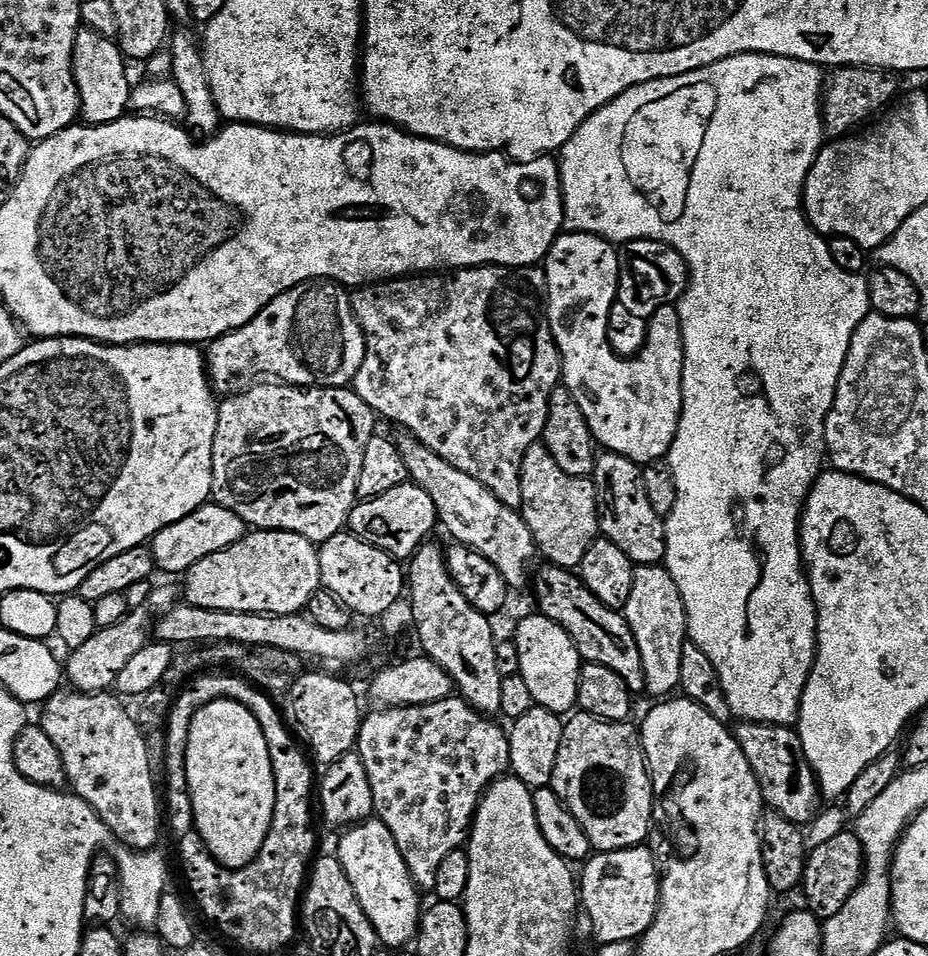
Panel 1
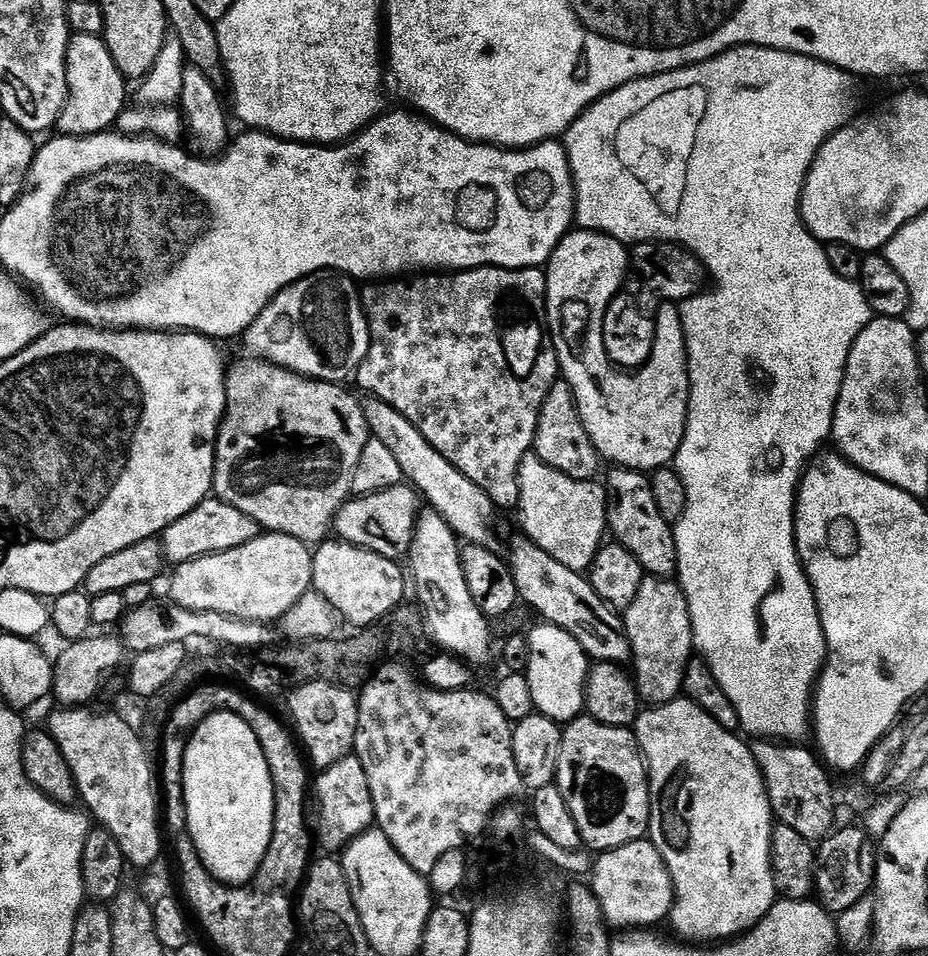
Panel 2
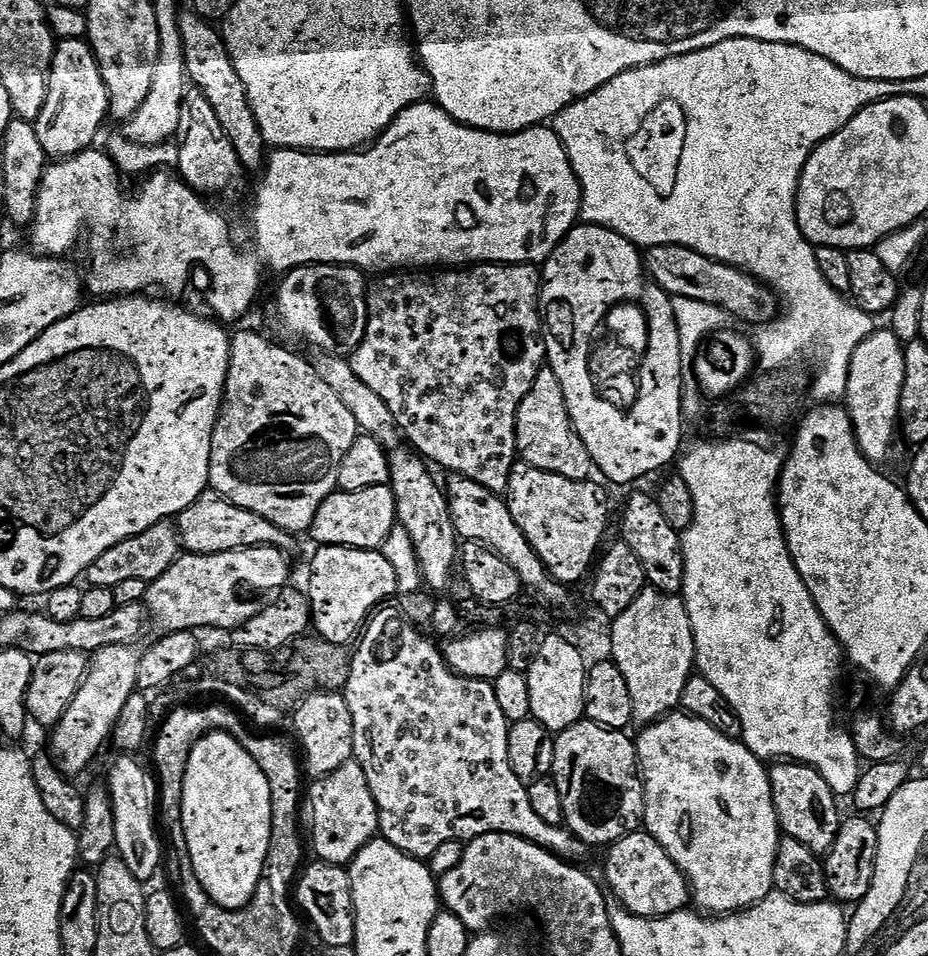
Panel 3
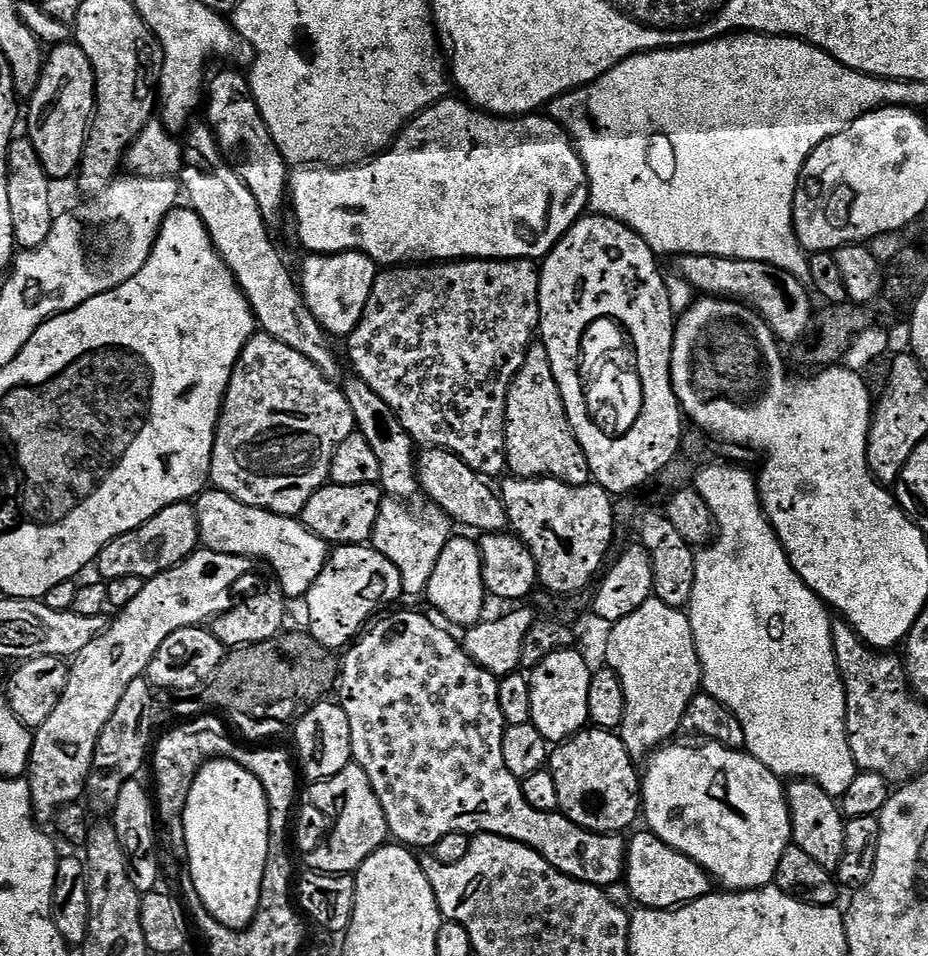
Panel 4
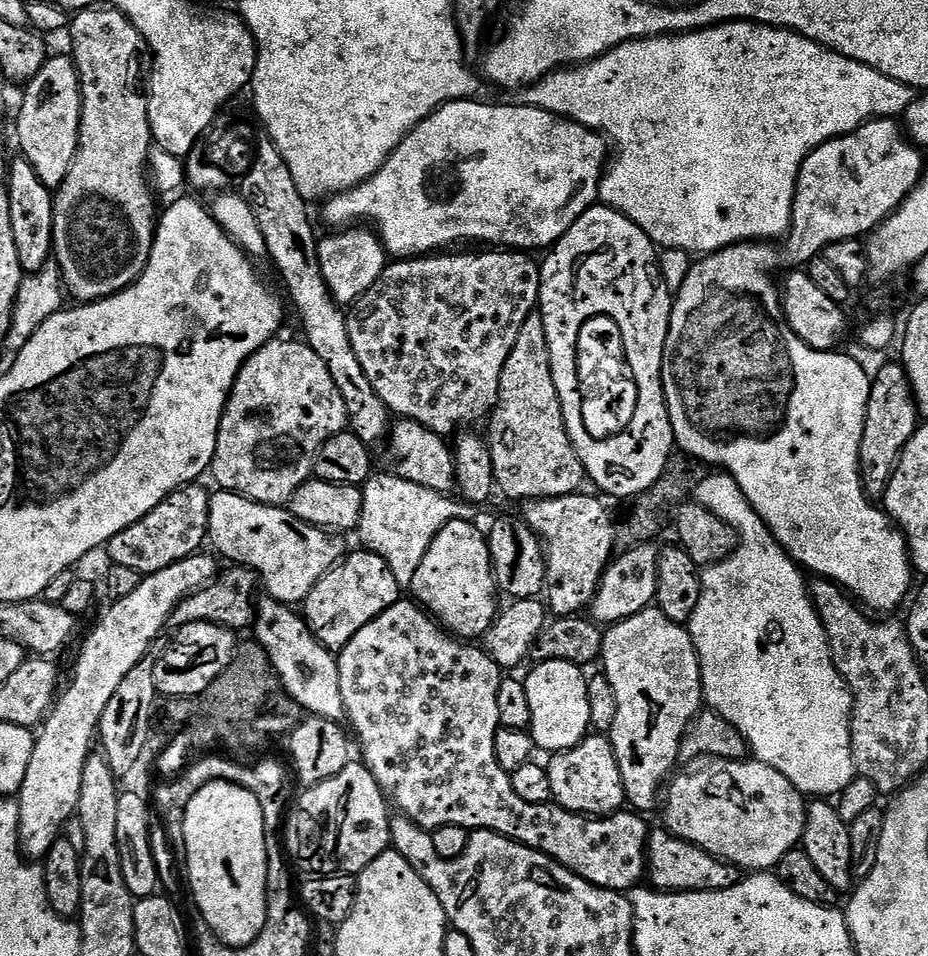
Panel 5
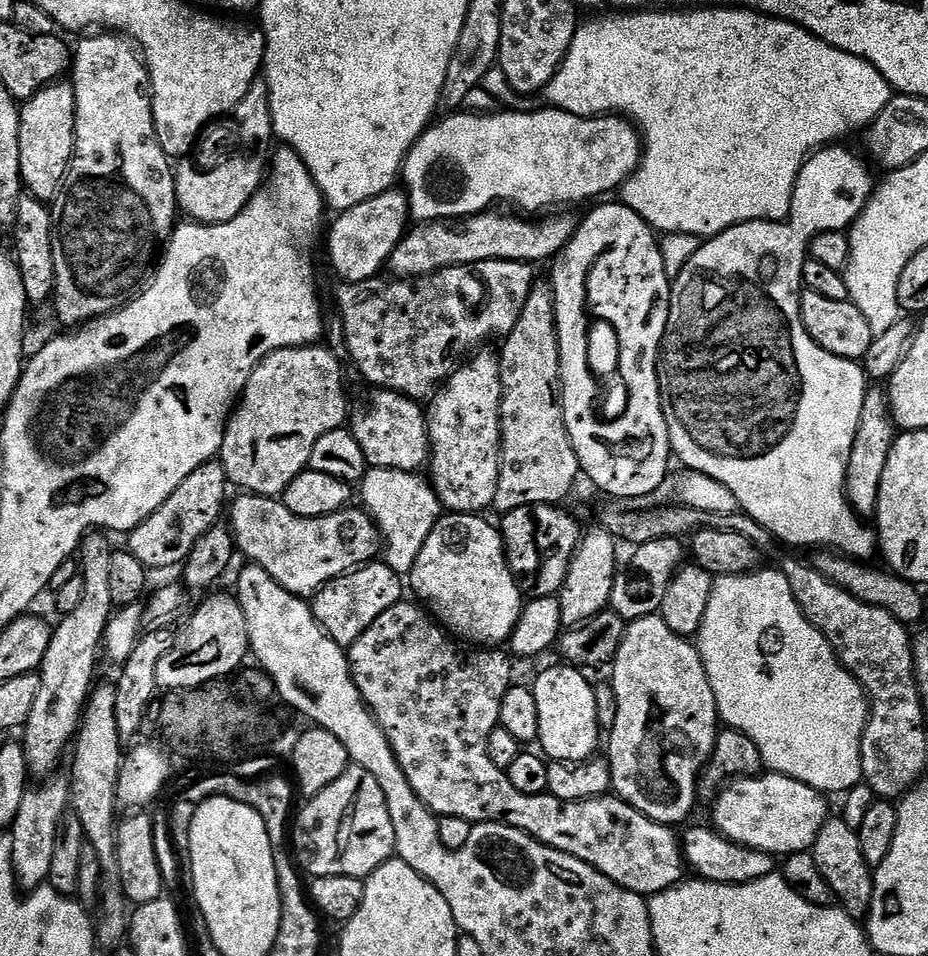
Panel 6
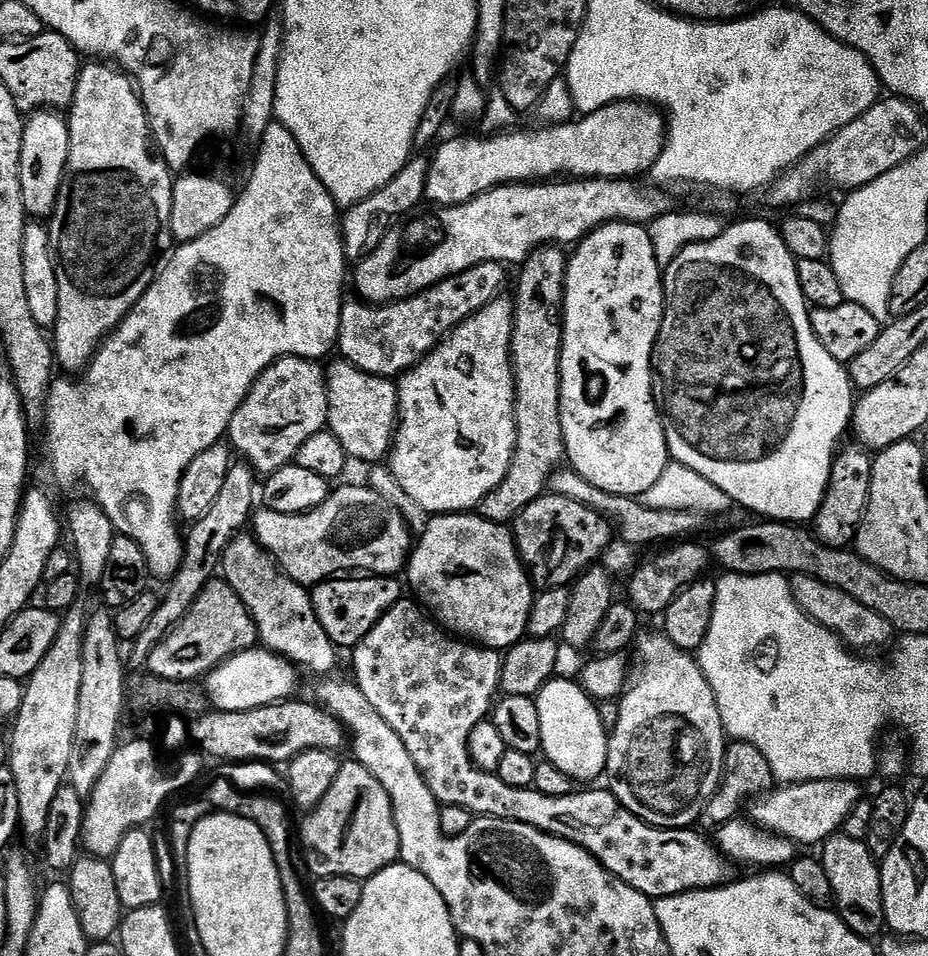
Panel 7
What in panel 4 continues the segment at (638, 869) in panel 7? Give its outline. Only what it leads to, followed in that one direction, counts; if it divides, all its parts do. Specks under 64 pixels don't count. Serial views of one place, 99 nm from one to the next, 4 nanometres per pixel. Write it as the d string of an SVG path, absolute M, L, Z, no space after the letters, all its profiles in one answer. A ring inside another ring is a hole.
M396 612L393 616L386 617L385 620L379 620L377 619L343 653L345 656L344 660L342 656L338 677L338 693L340 692L338 702L342 706L342 710L346 710L346 718L350 718L353 761L358 766L362 766L362 770L366 770L366 778L370 778L370 786L374 786L374 794L378 794L378 802L386 814L391 839L395 843L413 850L431 850L438 842L442 842L442 838L446 834L463 834L471 838L479 836L482 832L489 832L495 836L505 836L511 840L517 840L519 844L533 848L539 856L546 858L546 862L550 862L550 866L554 866L562 874L572 876L576 880L594 884L596 887L605 890L611 884L621 883L624 875L624 854L626 851L626 840L623 835L614 832L591 832L585 828L579 828L559 810L555 812L534 810L534 806L530 806L530 802L526 802L526 798L522 794L521 780L514 778L514 774L510 774L510 770L506 770L506 762L502 758L502 738L506 725L498 702L500 680L497 676L490 674L482 666L478 666L478 662L474 662L474 658L470 658L470 654L464 649L463 643L457 637L455 640L447 632L447 630L449 631L447 627L444 627L445 629L439 628L430 617L423 616L420 612Z

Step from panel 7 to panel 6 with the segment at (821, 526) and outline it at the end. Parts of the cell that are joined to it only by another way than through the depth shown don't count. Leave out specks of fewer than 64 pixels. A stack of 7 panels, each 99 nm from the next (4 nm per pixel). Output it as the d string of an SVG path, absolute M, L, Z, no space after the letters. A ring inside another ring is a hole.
M880 386L872 387L869 387L864 394L862 418L858 418L858 434L854 438L854 446L850 450L850 462L844 483L848 503L851 504L856 515L861 518L875 517L882 470L886 470L886 458L890 458L892 443L896 441L898 435L898 429L892 423L892 411L888 405L887 391Z

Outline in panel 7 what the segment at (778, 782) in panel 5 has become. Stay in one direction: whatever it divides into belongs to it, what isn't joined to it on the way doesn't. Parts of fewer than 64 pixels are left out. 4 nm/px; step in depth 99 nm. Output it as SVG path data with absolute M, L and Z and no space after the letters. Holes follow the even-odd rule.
M805 780L802 784L784 784L778 788L761 795L751 805L750 819L759 828L790 838L798 846L820 846L837 835L850 810L862 799L861 785L854 780Z

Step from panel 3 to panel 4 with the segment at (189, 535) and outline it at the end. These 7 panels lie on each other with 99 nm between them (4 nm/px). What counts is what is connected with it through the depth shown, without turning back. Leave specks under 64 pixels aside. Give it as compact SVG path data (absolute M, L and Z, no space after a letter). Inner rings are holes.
M205 490L200 493L195 501L196 517L198 518L198 530L200 531L200 543L209 552L218 554L234 554L249 561L265 560L272 567L275 583L280 585L285 597L307 597L310 586L322 574L330 555L330 546L318 534L311 532L299 519L291 516L279 516L270 510L262 510L254 506L246 506L238 502L230 494L215 490Z

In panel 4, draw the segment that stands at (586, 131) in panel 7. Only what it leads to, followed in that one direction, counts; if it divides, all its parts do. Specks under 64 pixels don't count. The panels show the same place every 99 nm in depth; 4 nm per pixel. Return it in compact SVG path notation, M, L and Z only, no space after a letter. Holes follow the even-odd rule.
M445 98L439 100L436 104L431 104L425 112L421 112L415 120L408 121L408 124L401 130L399 136L384 149L383 152L371 157L367 162L361 162L355 166L345 166L342 168L334 168L331 166L300 166L291 173L290 176L290 216L296 219L296 236L300 239L300 244L305 248L308 254L327 254L329 252L361 252L366 254L378 266L416 266L421 262L455 262L458 260L531 260L539 261L552 251L558 241L572 229L573 224L585 215L586 209L589 207L588 199L588 175L584 169L584 163L579 152L576 151L576 145L572 143L568 133L560 127L558 120L552 119L547 114L533 114L531 116L518 116L515 118L501 118L499 116L487 115L471 106L463 99Z

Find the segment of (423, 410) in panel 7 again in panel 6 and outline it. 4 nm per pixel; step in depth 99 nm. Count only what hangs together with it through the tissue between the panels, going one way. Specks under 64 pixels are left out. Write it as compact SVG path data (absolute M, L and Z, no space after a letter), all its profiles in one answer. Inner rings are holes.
M480 350L436 389L426 408L428 447L430 449L430 484L440 503L452 514L480 514L492 508L496 483L500 481L500 361L497 353Z

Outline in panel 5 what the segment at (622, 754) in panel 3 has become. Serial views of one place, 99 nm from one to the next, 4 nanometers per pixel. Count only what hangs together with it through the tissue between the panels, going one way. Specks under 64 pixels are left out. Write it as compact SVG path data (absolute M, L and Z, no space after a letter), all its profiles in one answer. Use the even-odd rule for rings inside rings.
M589 734L578 746L557 752L549 760L552 761L547 761L546 767L550 774L552 800L567 812L599 818L610 816L625 807L622 770L618 770L618 758L607 735Z

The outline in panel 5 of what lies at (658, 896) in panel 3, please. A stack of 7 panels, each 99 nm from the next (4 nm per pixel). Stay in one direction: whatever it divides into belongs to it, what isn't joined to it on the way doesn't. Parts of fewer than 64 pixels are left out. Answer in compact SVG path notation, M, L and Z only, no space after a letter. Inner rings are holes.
M649 831L647 879L651 887L666 892L713 892L726 890L742 878L741 869L726 860L719 860L714 854L702 850L697 844L680 840L667 831Z

